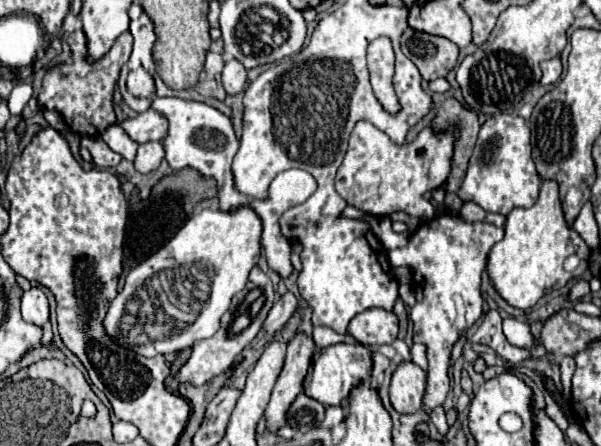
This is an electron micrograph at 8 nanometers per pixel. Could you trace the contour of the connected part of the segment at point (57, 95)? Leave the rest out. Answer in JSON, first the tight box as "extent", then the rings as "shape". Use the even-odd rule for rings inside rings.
{"extent":[38,26,132,136],"shape":[[[78,26],[68,36],[68,46],[72,50],[72,60],[68,64],[56,64],[50,68],[42,80],[42,88],[38,94],[38,104],[44,110],[56,110],[62,120],[70,126],[72,132],[80,132],[82,136],[100,136],[108,126],[116,122],[112,96],[114,86],[120,74],[120,68],[128,62],[132,50],[132,34],[124,32],[116,38],[114,46],[96,62],[88,62],[88,46],[82,26]]]}

